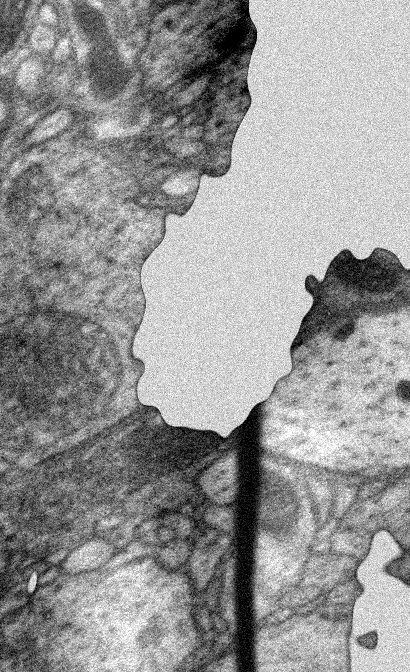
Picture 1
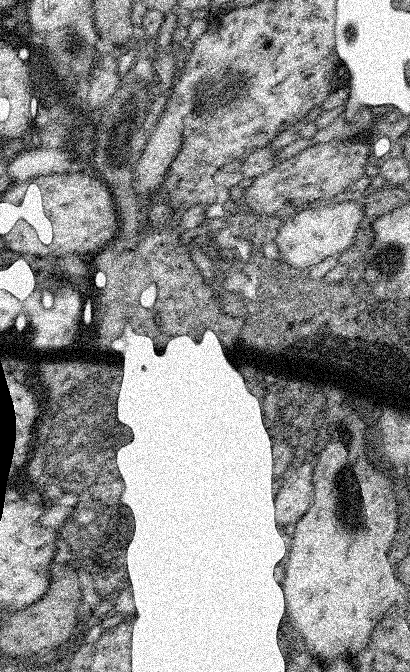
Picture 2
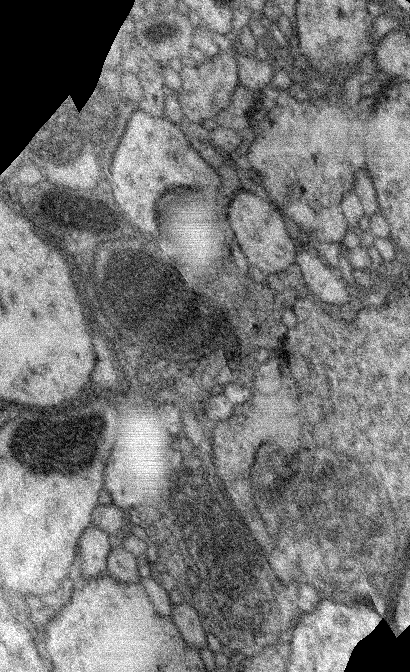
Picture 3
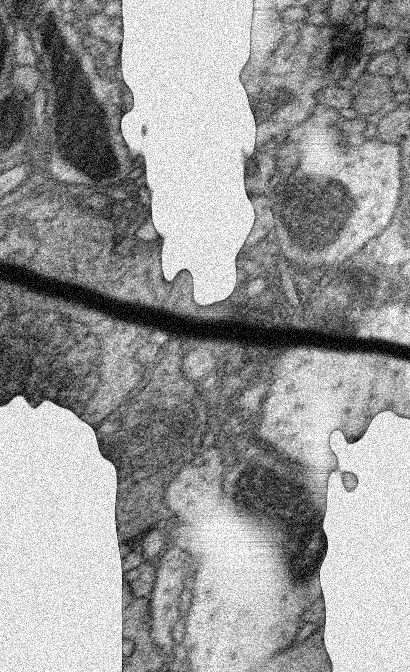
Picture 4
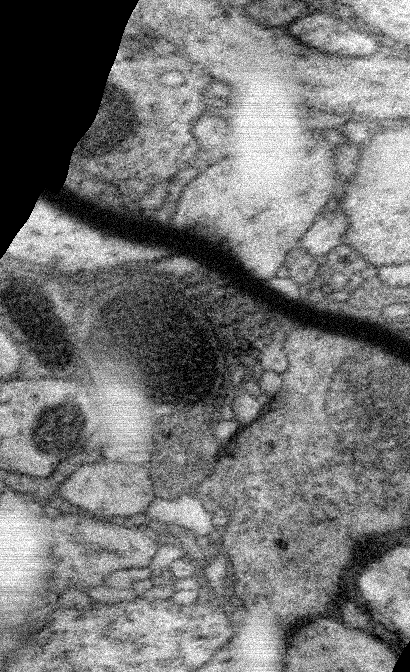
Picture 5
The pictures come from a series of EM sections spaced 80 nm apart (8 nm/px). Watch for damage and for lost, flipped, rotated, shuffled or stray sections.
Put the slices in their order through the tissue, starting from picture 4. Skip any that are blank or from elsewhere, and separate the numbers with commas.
4, 1, 3, 5, 2

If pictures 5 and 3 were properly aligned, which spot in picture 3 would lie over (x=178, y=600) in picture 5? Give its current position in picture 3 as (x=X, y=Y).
(x=383, y=237)

